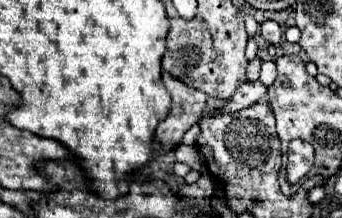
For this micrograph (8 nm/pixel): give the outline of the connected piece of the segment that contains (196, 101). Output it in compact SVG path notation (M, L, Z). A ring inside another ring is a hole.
M162 72L162 80L172 96L172 108L156 128L156 142L160 144L160 150L168 152L174 150L182 142L184 132L200 120L208 96L182 84L180 80L174 80L168 72Z

